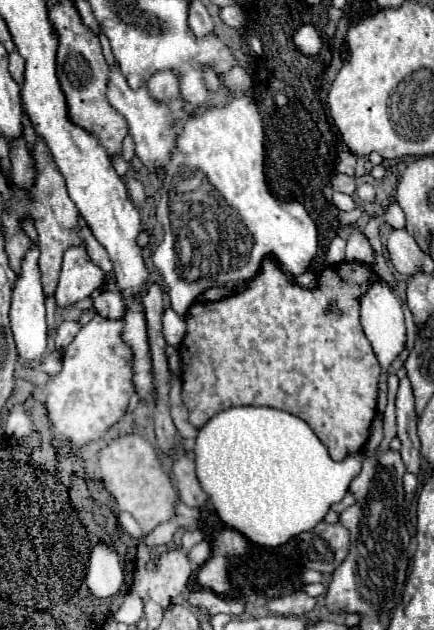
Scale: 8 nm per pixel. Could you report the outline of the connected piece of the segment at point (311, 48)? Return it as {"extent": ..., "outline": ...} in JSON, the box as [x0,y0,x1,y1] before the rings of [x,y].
{"extent":[294,24,322,56],"outline":[[[312,24],[302,26],[302,28],[298,30],[298,34],[294,36],[294,42],[296,42],[296,46],[298,46],[304,54],[308,54],[308,56],[318,54],[318,50],[320,50],[320,46],[322,46],[322,40],[320,40],[320,36],[318,36],[318,32],[316,32],[316,28],[314,28]]]}

